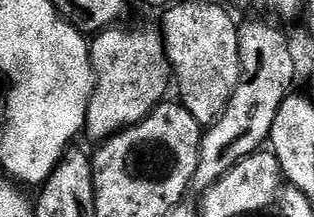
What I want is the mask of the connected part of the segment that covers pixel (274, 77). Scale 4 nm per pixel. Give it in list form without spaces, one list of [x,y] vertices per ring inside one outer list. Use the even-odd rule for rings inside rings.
[[[247,20],[239,24],[239,81],[225,106],[225,110],[214,124],[203,133],[199,161],[193,179],[194,187],[206,190],[213,187],[230,170],[238,160],[253,155],[268,143],[273,126],[273,118],[277,118],[277,110],[281,102],[292,91],[291,83],[295,80],[295,52],[287,41],[287,36],[275,24],[267,20]]]

